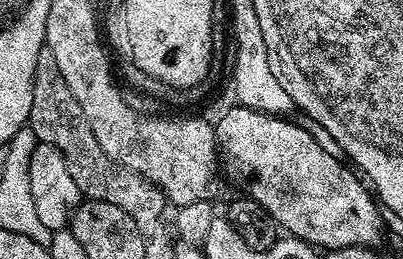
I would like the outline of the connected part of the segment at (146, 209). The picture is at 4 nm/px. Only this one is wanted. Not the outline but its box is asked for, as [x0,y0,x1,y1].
[28,47,168,238]

